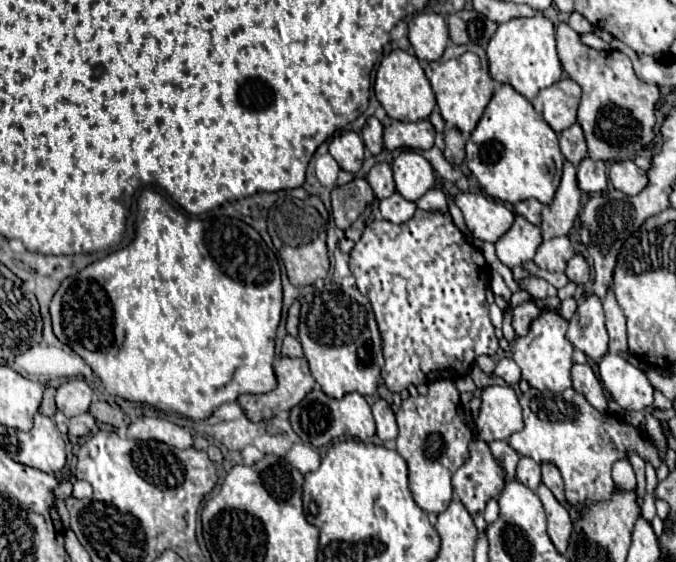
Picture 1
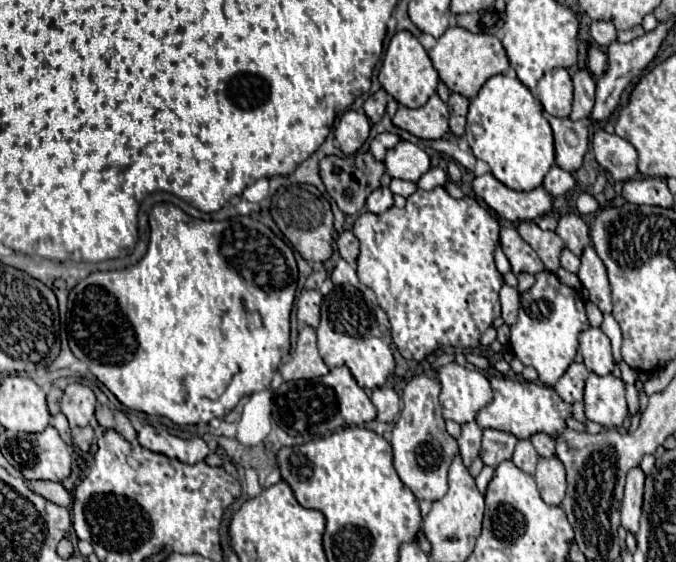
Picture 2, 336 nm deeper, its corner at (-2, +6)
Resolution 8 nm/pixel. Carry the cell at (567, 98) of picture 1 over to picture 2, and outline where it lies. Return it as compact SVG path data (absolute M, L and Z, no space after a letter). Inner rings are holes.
M556 68L538 82L536 96L552 116L568 116L572 108L572 78L566 68Z

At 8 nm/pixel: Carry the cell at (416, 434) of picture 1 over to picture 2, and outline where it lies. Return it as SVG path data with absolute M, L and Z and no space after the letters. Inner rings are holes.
M414 376L402 394L402 412L392 430L392 462L400 480L418 500L440 500L448 490L448 466L458 454L456 440L446 432L438 404L440 384L428 376Z

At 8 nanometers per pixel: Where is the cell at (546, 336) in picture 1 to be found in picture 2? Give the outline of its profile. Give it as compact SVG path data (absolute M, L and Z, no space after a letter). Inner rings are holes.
M542 270L536 274L534 286L520 294L520 306L518 322L510 328L510 348L524 366L534 366L542 384L554 386L566 368L574 362L580 332L590 326L584 302L574 288L560 284L556 274Z

